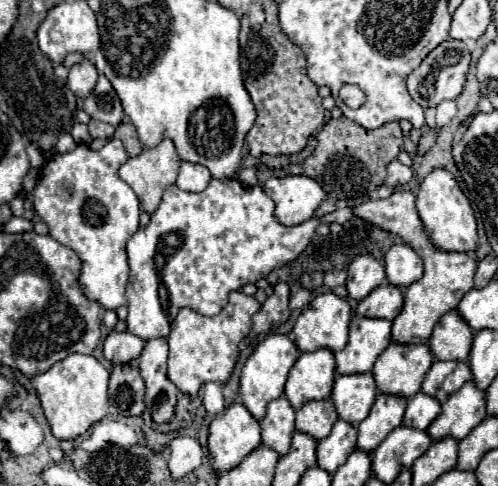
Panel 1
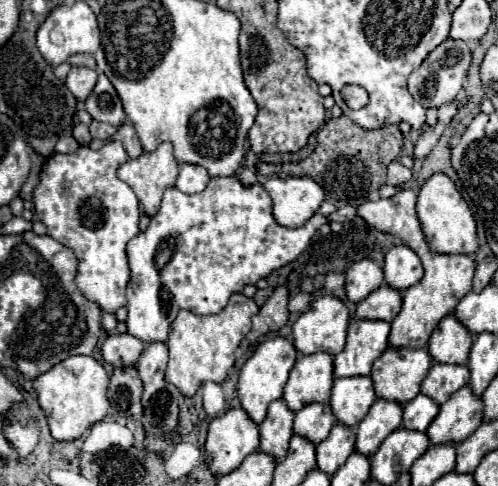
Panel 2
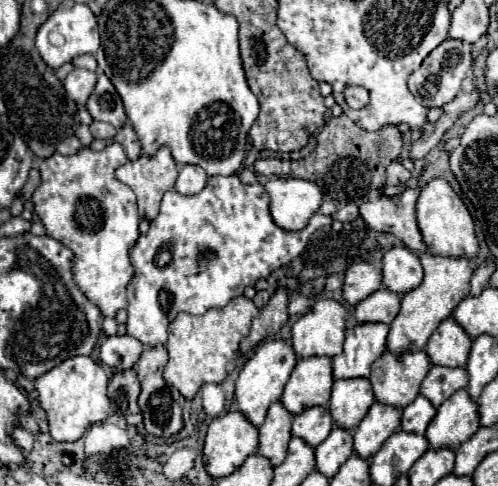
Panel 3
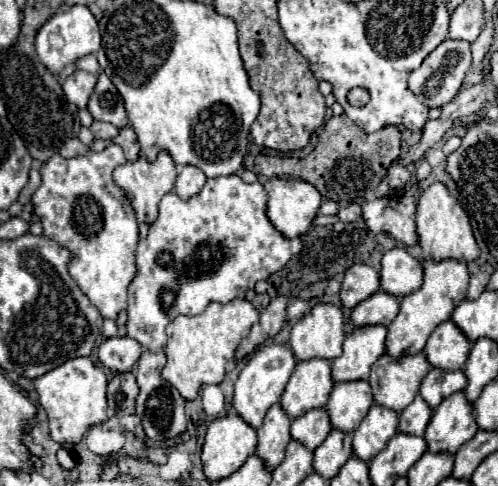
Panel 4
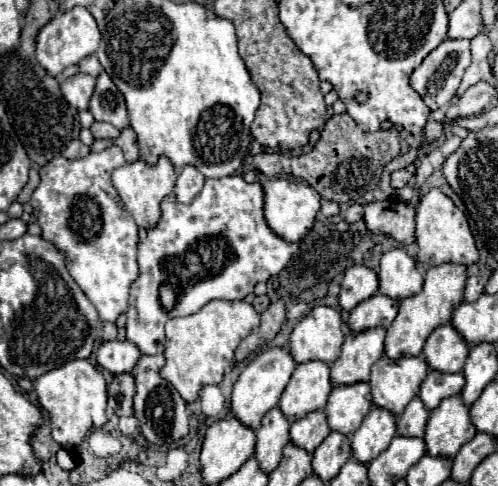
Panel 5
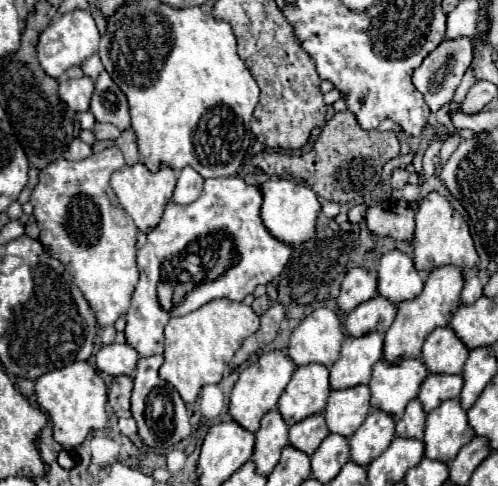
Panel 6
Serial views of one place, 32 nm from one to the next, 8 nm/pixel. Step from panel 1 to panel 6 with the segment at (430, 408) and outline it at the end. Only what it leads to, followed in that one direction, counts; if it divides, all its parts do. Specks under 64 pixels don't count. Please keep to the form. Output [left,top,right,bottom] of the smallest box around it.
[396,398,426,438]

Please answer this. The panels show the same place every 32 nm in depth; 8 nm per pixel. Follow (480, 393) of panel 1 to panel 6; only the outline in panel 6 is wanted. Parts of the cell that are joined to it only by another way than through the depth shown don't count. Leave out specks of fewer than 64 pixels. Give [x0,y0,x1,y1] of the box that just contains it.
[424,398,476,460]

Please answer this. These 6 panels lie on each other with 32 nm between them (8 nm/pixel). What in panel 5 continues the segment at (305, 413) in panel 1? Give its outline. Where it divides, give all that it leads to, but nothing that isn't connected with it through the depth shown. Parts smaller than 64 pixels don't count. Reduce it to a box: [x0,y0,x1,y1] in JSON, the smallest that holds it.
[290,410,330,454]

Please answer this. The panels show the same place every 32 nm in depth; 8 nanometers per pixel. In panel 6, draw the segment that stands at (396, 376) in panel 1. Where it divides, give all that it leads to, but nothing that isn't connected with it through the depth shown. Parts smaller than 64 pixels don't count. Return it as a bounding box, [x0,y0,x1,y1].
[370,358,428,420]

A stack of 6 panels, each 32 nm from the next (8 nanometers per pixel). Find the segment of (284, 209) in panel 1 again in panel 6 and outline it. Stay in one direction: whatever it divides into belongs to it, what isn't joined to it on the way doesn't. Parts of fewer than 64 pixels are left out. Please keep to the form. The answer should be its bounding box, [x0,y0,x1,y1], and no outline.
[260,178,320,246]

